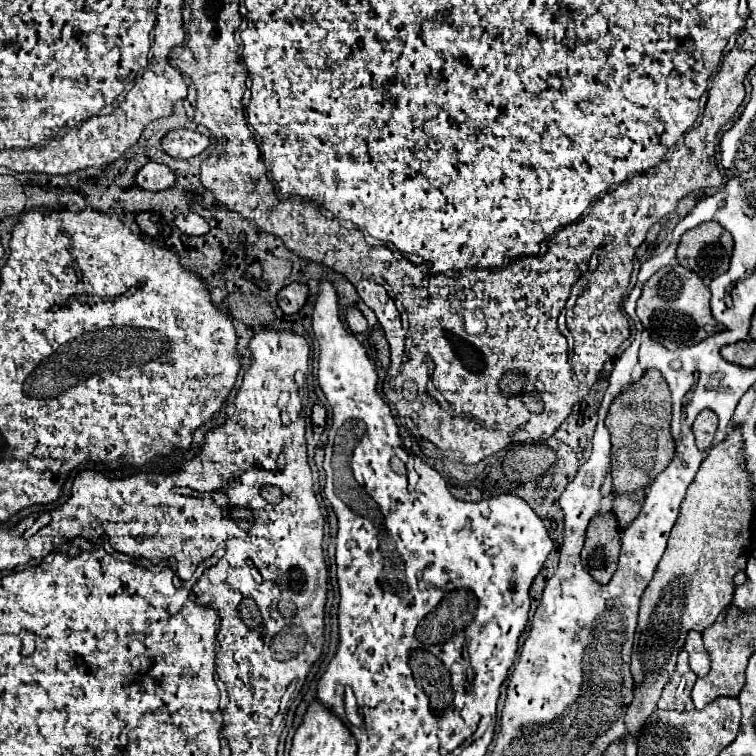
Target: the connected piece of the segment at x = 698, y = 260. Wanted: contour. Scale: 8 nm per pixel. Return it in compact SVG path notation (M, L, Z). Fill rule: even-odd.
M704 222L682 234L678 262L708 282L728 270L732 248L734 242L728 230L718 222Z

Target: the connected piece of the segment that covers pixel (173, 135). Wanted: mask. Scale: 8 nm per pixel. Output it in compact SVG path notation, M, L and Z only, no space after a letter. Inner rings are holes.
M178 128L164 136L162 150L168 152L176 160L188 160L198 154L202 154L210 146L210 138L204 134L198 134L194 130Z

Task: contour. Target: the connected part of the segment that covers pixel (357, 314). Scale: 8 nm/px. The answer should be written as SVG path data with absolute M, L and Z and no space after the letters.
M356 306L346 308L346 322L348 322L348 328L350 328L354 334L366 332L366 328L368 328L364 314L362 314L362 312L360 312Z

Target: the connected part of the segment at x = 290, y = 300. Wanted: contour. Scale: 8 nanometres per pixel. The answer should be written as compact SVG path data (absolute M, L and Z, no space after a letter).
M288 284L278 292L278 306L286 312L286 314L296 314L300 312L300 308L306 304L308 300L308 286L304 284Z

